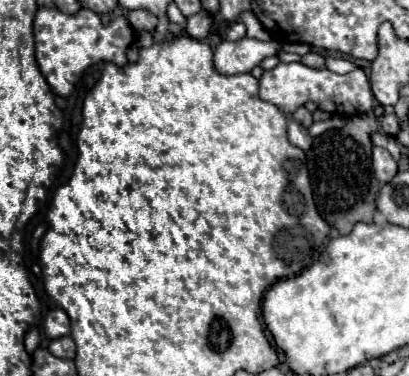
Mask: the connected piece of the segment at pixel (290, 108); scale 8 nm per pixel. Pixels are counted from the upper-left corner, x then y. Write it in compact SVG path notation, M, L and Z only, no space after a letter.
M280 63L276 69L266 71L262 75L260 97L264 101L280 107L280 111L286 115L294 113L298 107L306 105L308 101L314 101L318 105L318 109L328 111L328 113L338 113L340 109L344 109L344 117L368 113L368 111L372 111L372 105L374 105L370 81L360 67L356 67L354 71L350 71L346 75L338 75L328 69L312 69L302 63Z

